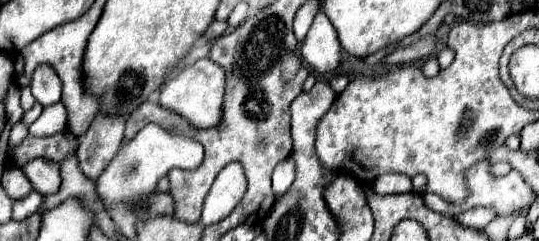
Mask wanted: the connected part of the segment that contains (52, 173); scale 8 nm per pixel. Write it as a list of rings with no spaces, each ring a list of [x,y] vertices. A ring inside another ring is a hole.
[[[31,159],[21,167],[25,171],[25,177],[33,183],[33,189],[41,195],[51,195],[59,191],[61,185],[61,173],[59,173],[59,163],[51,159]]]

